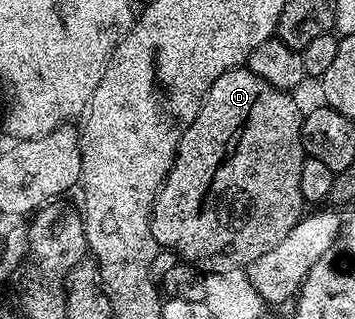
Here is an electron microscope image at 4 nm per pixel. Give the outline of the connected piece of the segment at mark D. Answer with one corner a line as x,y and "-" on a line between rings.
247,66
235,67
233,71
222,73
214,85
206,93
204,103
198,109
194,121
186,129
182,141
176,147
176,159
172,162
172,167
168,170
168,175
164,178
164,183
160,186
160,192
156,194
156,200
152,206
152,232
157,244
161,248
175,251
183,262
190,263
199,269
201,273
208,275
226,274
228,272
239,272
247,268
249,263
253,263
262,253
270,253
294,225
305,214
306,204
302,197
302,165
306,158
304,154
304,142
300,136
300,124
302,122
302,110
298,104
292,100
293,96
286,91
279,91
270,81
258,77

